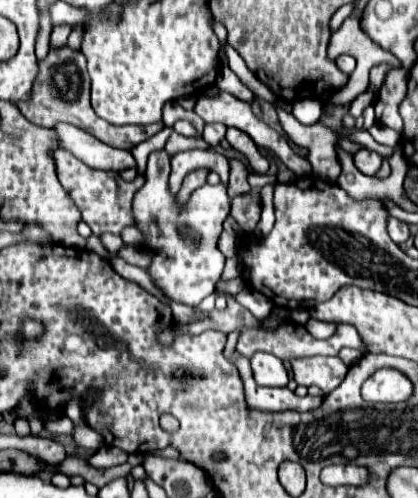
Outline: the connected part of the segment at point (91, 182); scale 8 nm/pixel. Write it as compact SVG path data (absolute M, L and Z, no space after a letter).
M55 149L51 151L59 183L63 189L71 195L75 205L81 211L81 219L91 227L93 235L97 231L111 231L119 235L127 225L135 225L133 215L131 215L131 199L139 187L143 187L145 177L137 175L133 181L123 181L119 173L115 171L101 171L101 169L91 169L83 165L79 159L75 159L69 151Z

